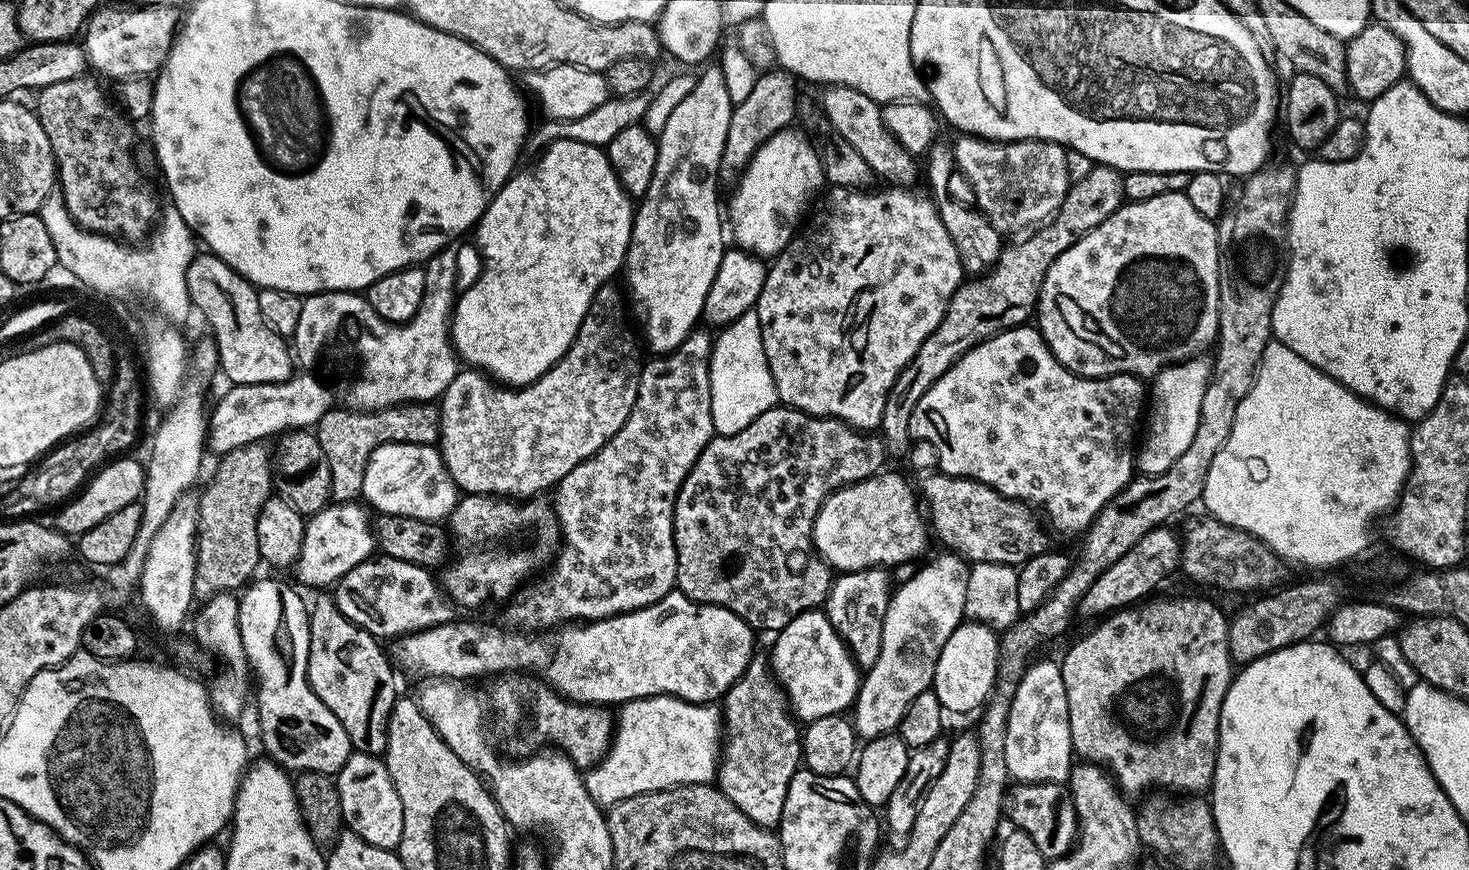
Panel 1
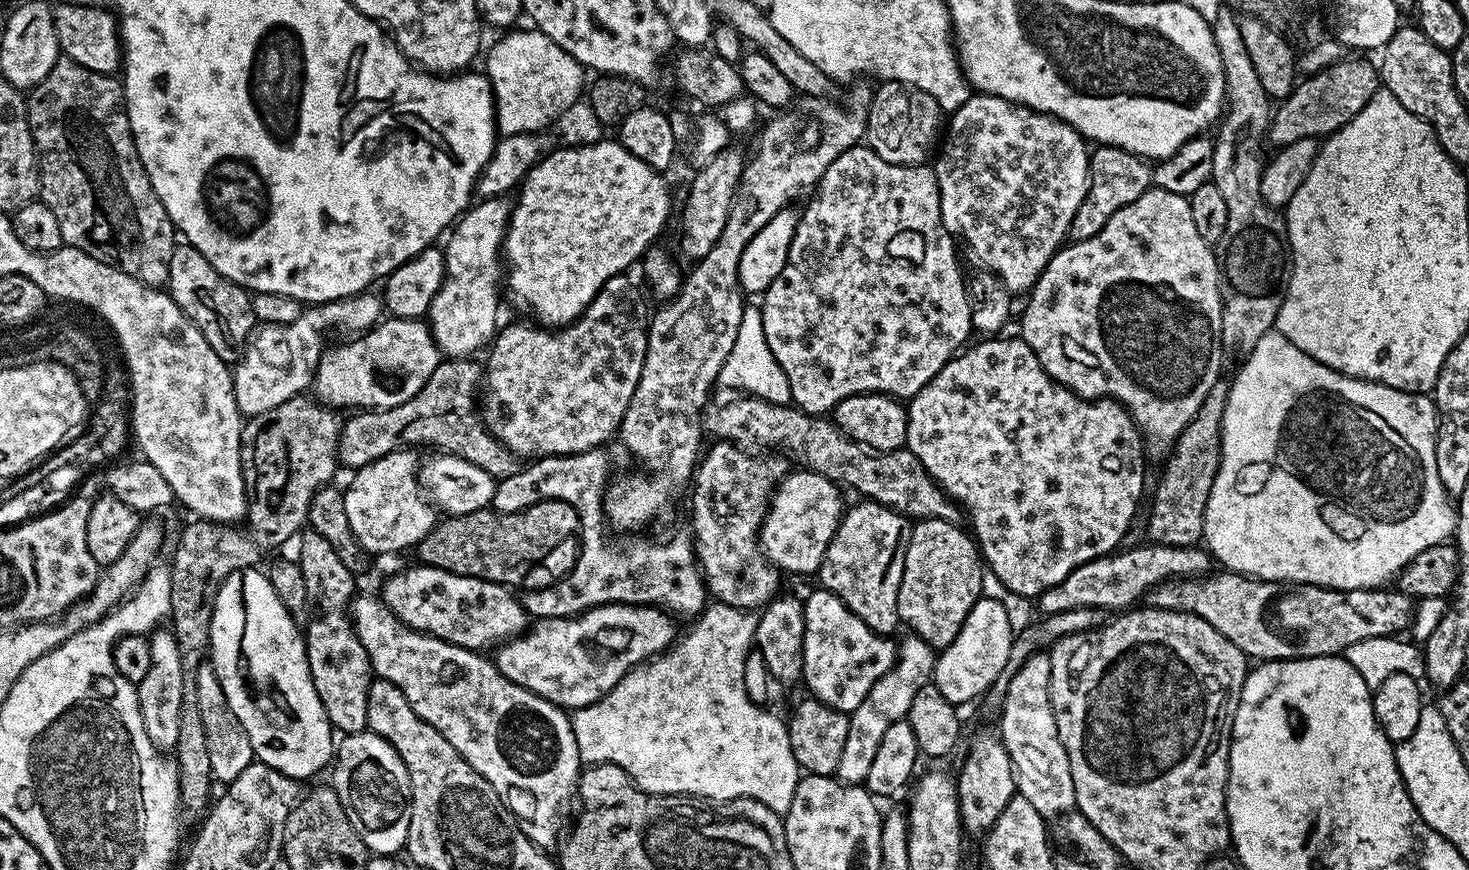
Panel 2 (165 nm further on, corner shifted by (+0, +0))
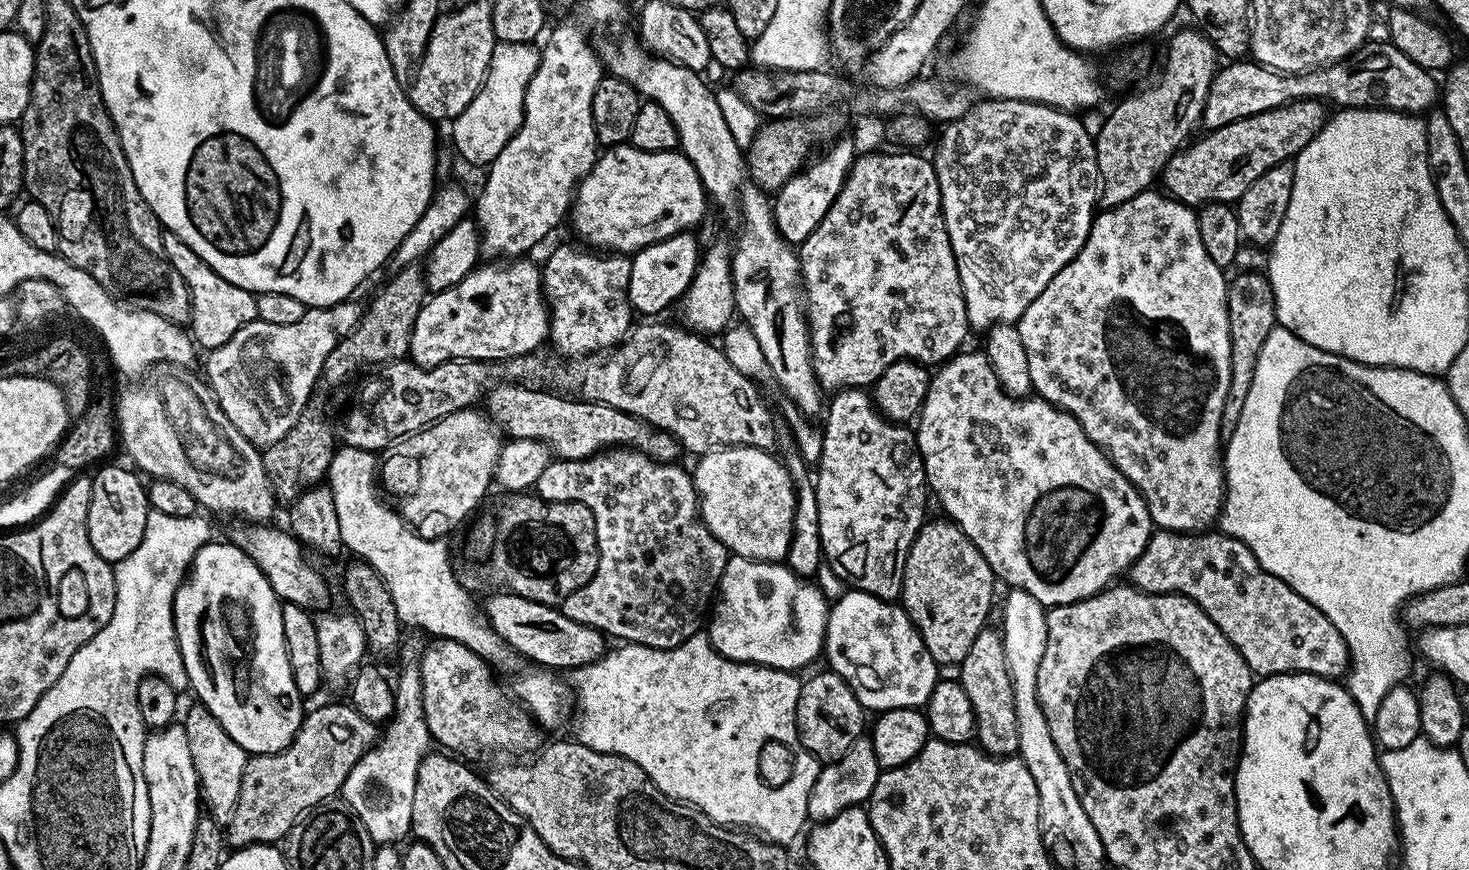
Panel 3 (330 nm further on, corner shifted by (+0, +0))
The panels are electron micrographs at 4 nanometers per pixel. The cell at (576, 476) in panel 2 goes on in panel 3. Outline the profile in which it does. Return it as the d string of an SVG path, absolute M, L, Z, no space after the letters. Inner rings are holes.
M621 446L598 452L594 456L587 456L581 460L553 459L546 466L546 470L542 470L542 474L538 474L538 482L534 486L535 495L554 502L578 502L592 511L596 519L596 537L598 538L598 554L600 555L598 570L594 574L594 578L590 578L590 582L586 582L586 586L574 590L574 594L567 596L558 605L560 612L566 614L566 618L570 618L574 622L582 622L582 626L596 628L603 632L605 637L617 636L617 641L641 644L651 648L677 648L679 644L686 642L690 637L697 635L701 631L702 625L709 615L714 593L717 591L730 553L721 540L714 538L714 534L710 534L710 530L705 526L704 521L700 519L700 505L696 498L696 487L692 485L691 475L687 471L684 473L679 468L680 466L676 462L652 460L644 452Z

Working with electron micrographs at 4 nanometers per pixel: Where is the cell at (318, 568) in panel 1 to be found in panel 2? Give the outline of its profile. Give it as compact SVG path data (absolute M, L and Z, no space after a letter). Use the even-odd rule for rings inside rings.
M397 450L370 462L364 468L355 469L352 485L343 489L346 502L346 518L350 518L350 530L354 530L354 538L373 557L384 556L387 552L400 552L403 548L415 549L426 534L438 522L438 512L426 499L418 479L418 459L415 451Z

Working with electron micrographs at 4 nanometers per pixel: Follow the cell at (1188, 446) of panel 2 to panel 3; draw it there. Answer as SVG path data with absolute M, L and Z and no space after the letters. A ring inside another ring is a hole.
M1263 271L1240 272L1236 277L1231 277L1228 280L1226 310L1230 322L1230 390L1226 394L1226 406L1222 406L1220 434L1224 438L1232 435L1238 418L1242 418L1242 406L1246 406L1250 386L1254 386L1254 370L1258 366L1262 346L1266 338L1270 338L1270 330L1277 327L1276 303L1267 275Z

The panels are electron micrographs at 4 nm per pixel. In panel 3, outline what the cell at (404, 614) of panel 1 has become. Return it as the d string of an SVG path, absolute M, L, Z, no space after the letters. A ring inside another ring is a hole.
M497 591L482 604L482 612L492 629L512 648L517 657L524 656L533 665L549 670L571 670L593 664L606 651L606 637L603 632L590 626L582 626L582 622L574 622L562 614L559 607L530 602L530 598L522 598L513 592Z

